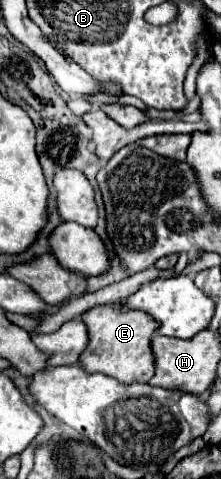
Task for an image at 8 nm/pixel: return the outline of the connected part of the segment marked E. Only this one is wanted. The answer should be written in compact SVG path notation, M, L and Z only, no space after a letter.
M116 304L94 306L82 314L88 328L88 346L80 354L78 364L86 372L102 372L122 384L148 382L154 374L154 358L150 352L150 338L156 332L156 322L144 312L122 312Z

